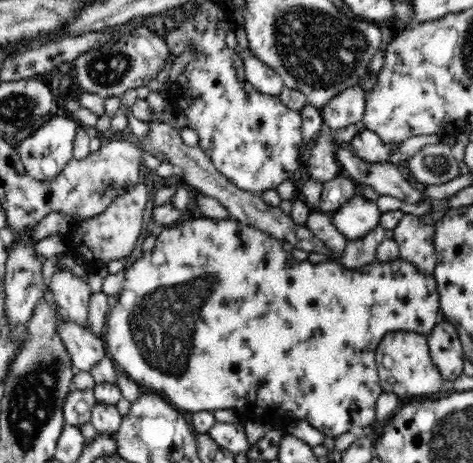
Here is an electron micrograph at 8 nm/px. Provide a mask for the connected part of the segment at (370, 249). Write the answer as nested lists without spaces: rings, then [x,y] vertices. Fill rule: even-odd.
[[[379,222],[367,235],[358,240],[348,240],[344,247],[339,263],[347,268],[357,269],[359,266],[374,262],[377,246],[386,237],[384,227]]]

